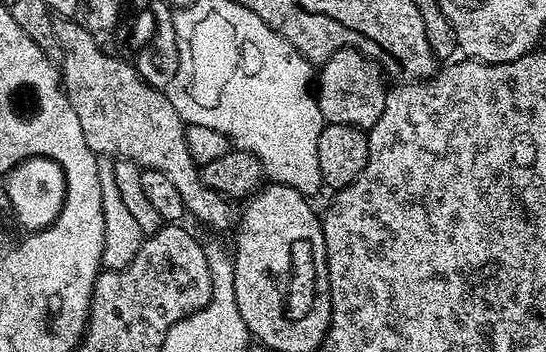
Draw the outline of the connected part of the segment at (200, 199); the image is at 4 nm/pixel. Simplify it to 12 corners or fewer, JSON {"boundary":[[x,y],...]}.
{"boundary":[[56,16],[61,84],[103,159],[165,171],[190,216],[233,225],[185,123],[130,60]]}

